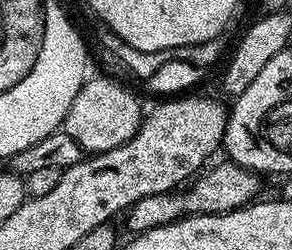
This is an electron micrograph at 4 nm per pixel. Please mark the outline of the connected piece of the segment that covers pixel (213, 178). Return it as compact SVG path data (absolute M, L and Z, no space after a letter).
M224 164L217 165L214 169L206 168L192 184L185 187L190 189L182 188L180 191L147 195L139 199L123 217L126 227L131 231L130 234L146 233L155 227L163 227L167 223L178 221L181 217L188 217L194 213L226 213L250 204L260 194L257 192L261 189L262 178L253 170L243 168L242 165Z

